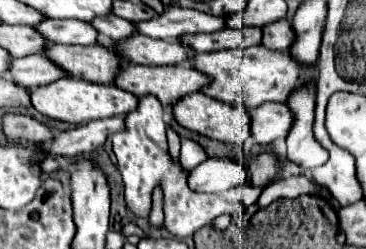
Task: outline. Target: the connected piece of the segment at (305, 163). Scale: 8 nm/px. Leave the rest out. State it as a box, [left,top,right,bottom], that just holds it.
[285,80,329,170]

